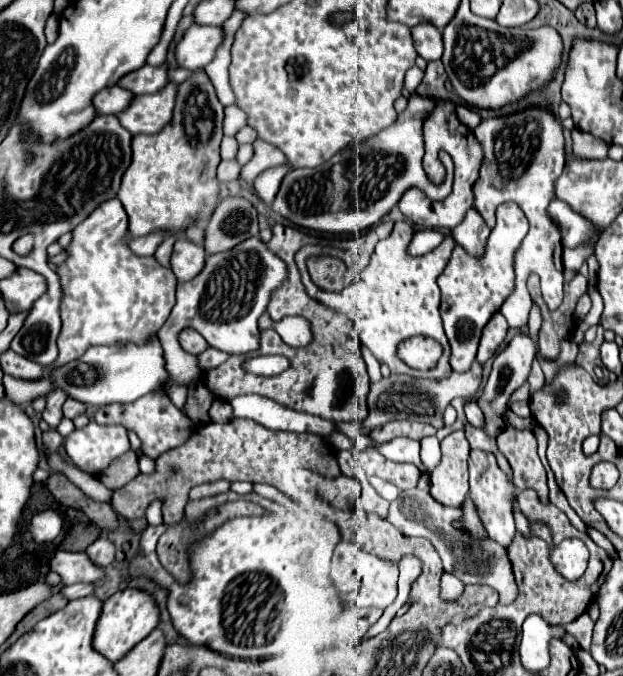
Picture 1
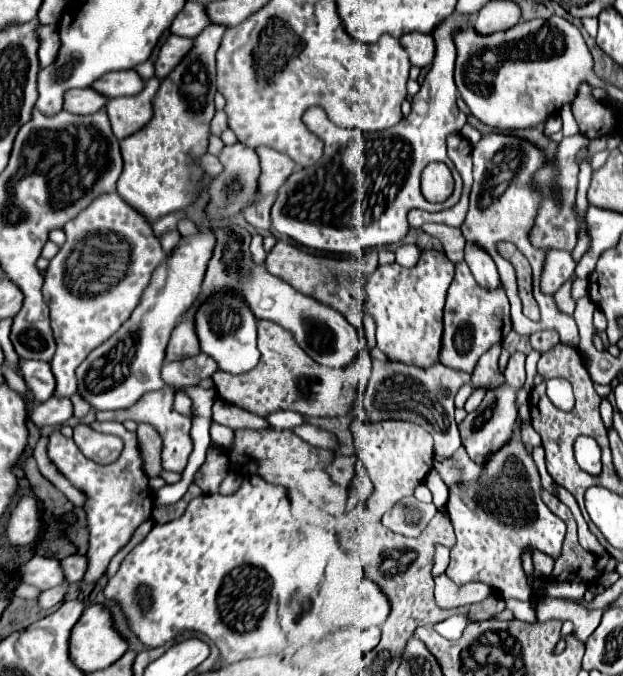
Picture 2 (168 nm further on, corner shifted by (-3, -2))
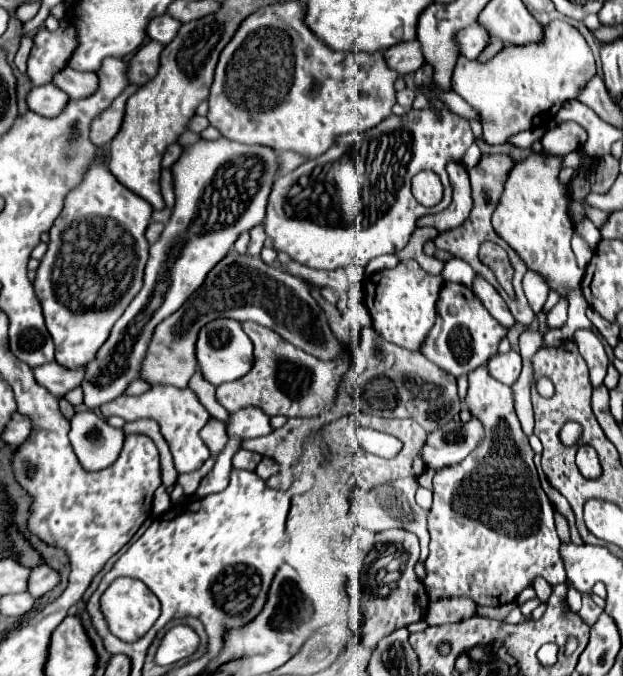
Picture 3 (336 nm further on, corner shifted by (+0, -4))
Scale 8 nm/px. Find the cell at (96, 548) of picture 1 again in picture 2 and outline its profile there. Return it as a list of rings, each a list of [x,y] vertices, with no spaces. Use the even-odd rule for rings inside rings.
[[[70,555],[64,561],[64,575],[68,575],[66,583],[76,583],[84,577],[86,569],[88,569],[88,557],[86,555]]]

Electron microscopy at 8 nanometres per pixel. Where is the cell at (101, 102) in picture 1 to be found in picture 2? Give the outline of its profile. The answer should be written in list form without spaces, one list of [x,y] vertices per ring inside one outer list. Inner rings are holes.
[[[76,89],[76,91],[68,91],[64,109],[78,115],[90,115],[104,109],[106,103],[108,103],[108,97],[94,89]]]

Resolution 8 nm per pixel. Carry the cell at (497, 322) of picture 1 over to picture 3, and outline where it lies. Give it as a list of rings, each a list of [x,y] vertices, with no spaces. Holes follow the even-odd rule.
[[[483,365],[469,373],[465,403],[471,415],[481,419],[485,429],[493,429],[493,435],[509,435],[509,441],[507,437],[493,437],[491,453],[491,441],[483,439],[477,445],[477,451],[465,461],[435,473],[433,507],[427,515],[431,543],[423,585],[429,601],[469,597],[481,607],[497,607],[515,601],[525,587],[533,585],[535,577],[543,577],[549,585],[565,583],[567,577],[559,557],[561,539],[555,529],[555,511],[539,485],[537,469],[533,465],[533,449],[515,415],[511,389],[489,377]],[[483,459],[487,461],[487,477],[481,477]]]

